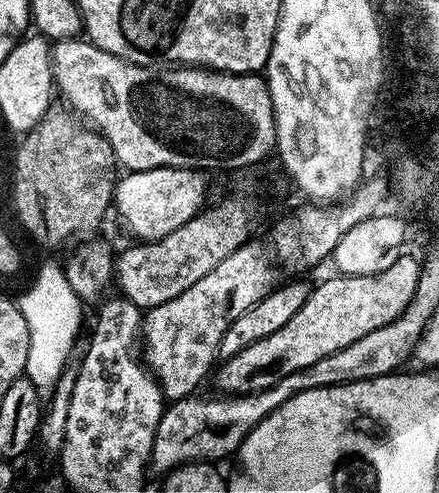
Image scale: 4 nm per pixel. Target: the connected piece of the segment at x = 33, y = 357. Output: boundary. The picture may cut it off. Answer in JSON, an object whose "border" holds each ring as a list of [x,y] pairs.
{"border":[[[54,260],[46,261],[40,268],[32,288],[19,300],[18,305],[26,318],[30,332],[25,377],[38,388],[42,396],[49,395],[64,367],[69,363],[70,352],[82,326],[82,301],[70,288],[63,265]]]}

